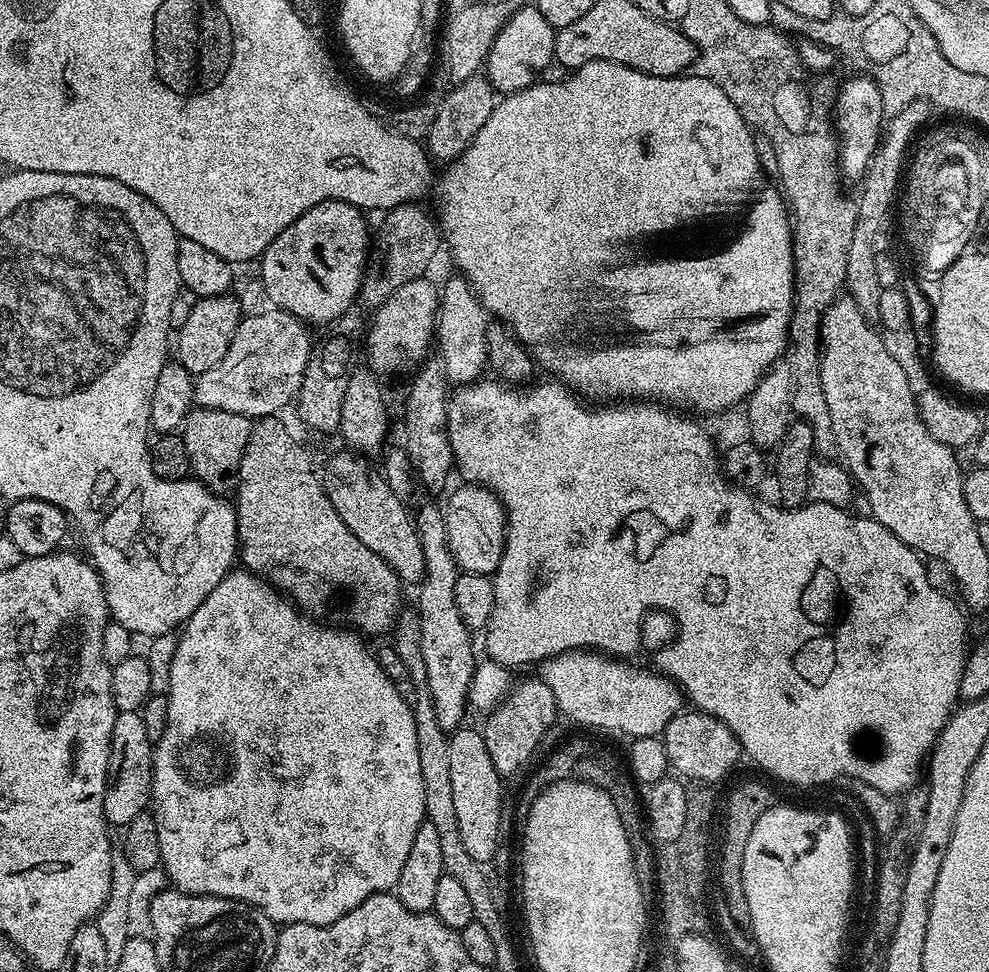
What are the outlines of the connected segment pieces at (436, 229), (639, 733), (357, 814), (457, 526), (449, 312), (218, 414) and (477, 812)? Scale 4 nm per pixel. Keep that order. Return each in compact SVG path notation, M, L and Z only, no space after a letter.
M409 202L396 208L389 208L383 213L384 221L380 224L380 233L375 233L374 247L364 270L362 285L362 300L369 309L381 308L406 282L414 282L414 278L425 275L436 256L436 251L442 248L442 233L435 215L428 216L423 203Z
M572 649L543 661L539 667L539 679L554 693L557 709L561 715L566 714L572 721L588 728L610 730L628 735L628 738L640 739L661 735L665 726L684 706L684 696L675 683L661 673L644 670L630 665L629 661L610 657L595 650Z
M232 570L224 576L218 586L211 590L209 596L182 625L179 633L174 658L170 662L170 678L168 679L168 709L166 710L166 726L160 739L155 741L152 749L152 802L150 811L158 826L158 846L160 847L160 864L167 876L167 883L177 892L187 892L189 896L217 896L227 900L237 900L257 908L266 918L270 918L273 924L283 926L285 924L309 924L310 926L326 926L342 914L354 910L366 898L370 898L379 892L387 892L395 889L398 882L398 874L402 874L402 865L406 863L406 857L410 855L410 845L414 843L414 837L418 830L426 822L424 814L424 799L422 798L422 770L418 763L418 734L416 733L416 714L413 705L402 698L396 689L396 681L391 680L382 670L382 666L375 658L373 649L368 649L363 644L355 631L344 626L329 626L324 622L317 622L301 613L300 609L285 598L277 589L273 588L269 581L255 576L247 570Z
M471 482L461 483L461 488L456 488L448 496L448 505L443 505L442 511L446 522L446 534L448 535L448 549L456 559L456 567L461 573L473 572L479 576L491 577L496 567L502 562L504 553L504 530L506 517L504 508L500 505L500 499L489 490L479 484Z
M452 274L445 284L440 288L440 311L436 317L436 331L434 333L435 343L439 346L439 359L444 365L444 374L452 386L471 386L485 375L489 367L487 358L487 326L490 317L484 311L484 307L477 300L475 292L468 286L468 281L459 274Z
M193 407L182 425L182 435L186 444L186 454L189 455L189 466L191 475L199 480L208 490L217 490L228 479L239 473L242 454L248 445L248 439L252 433L253 421L242 414L230 414L226 410L214 410L213 408Z
M461 726L448 736L450 746L450 787L454 794L454 811L458 817L458 831L462 833L462 842L470 858L487 865L495 861L496 851L500 848L500 815L504 812L504 788L502 777L494 770L494 762L490 762L490 754L486 750L483 731L476 732L469 726Z

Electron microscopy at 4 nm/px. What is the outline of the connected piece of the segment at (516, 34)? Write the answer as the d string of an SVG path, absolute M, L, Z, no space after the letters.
M534 6L513 11L509 15L504 29L494 38L494 46L490 46L490 54L486 61L486 75L492 87L500 94L521 92L537 83L539 72L544 72L554 60L556 51L556 32L542 18L542 14Z

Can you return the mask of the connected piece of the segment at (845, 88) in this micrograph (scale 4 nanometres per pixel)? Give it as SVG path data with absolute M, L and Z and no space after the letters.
M856 74L840 88L834 100L834 135L838 141L838 171L845 181L859 181L867 172L872 155L880 144L886 109L876 84L864 74Z

